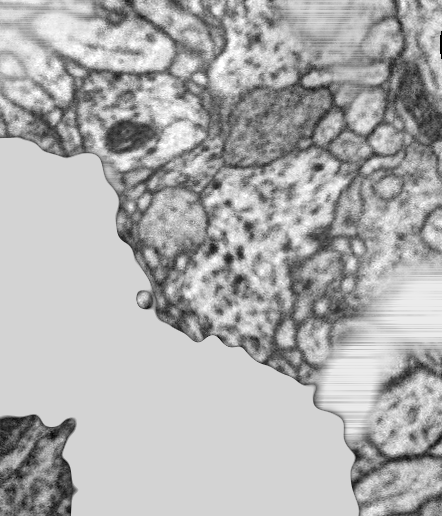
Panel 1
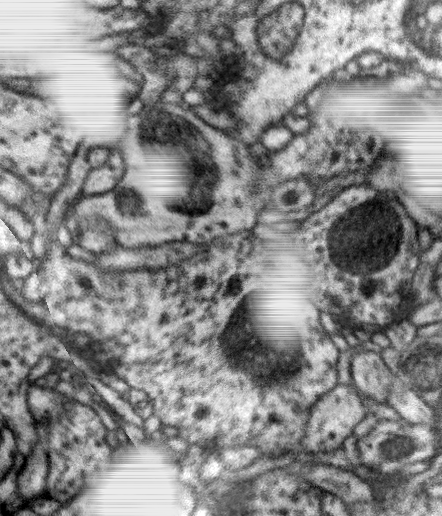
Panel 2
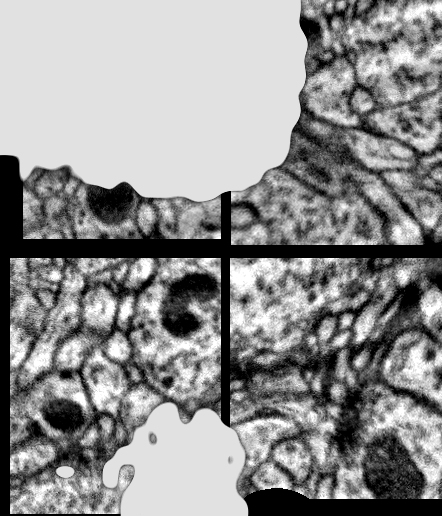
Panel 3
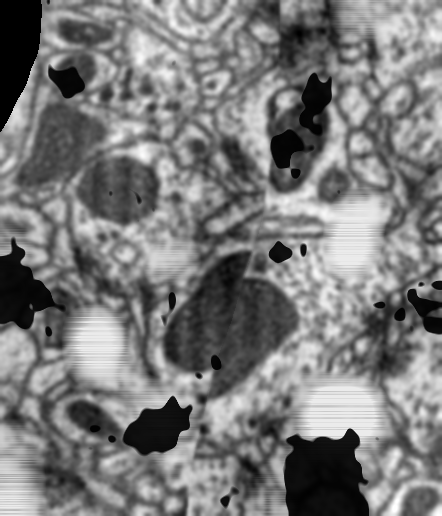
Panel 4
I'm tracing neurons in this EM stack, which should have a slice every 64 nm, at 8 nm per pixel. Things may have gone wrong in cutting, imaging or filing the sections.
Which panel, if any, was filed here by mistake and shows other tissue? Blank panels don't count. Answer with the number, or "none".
1

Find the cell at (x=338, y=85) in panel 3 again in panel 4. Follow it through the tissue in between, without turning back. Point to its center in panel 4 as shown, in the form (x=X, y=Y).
(x=371, y=171)

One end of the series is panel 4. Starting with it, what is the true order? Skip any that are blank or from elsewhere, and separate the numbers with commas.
4, 2, 3

